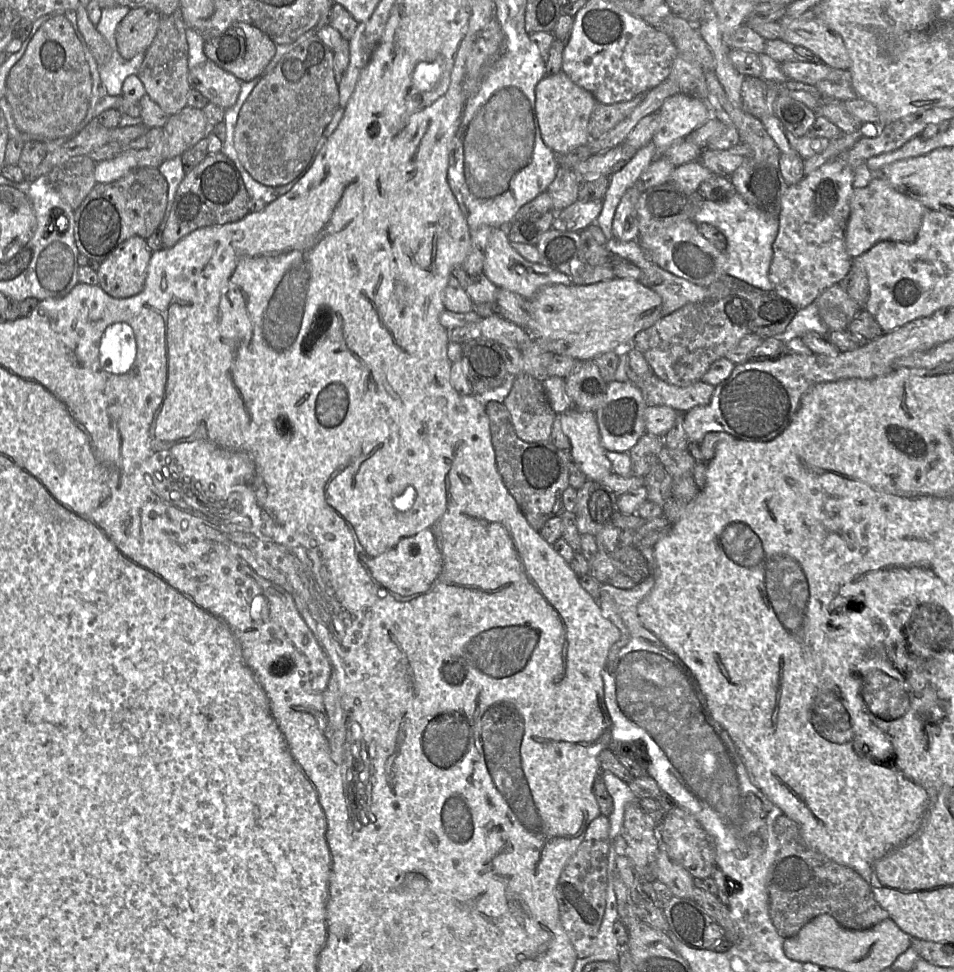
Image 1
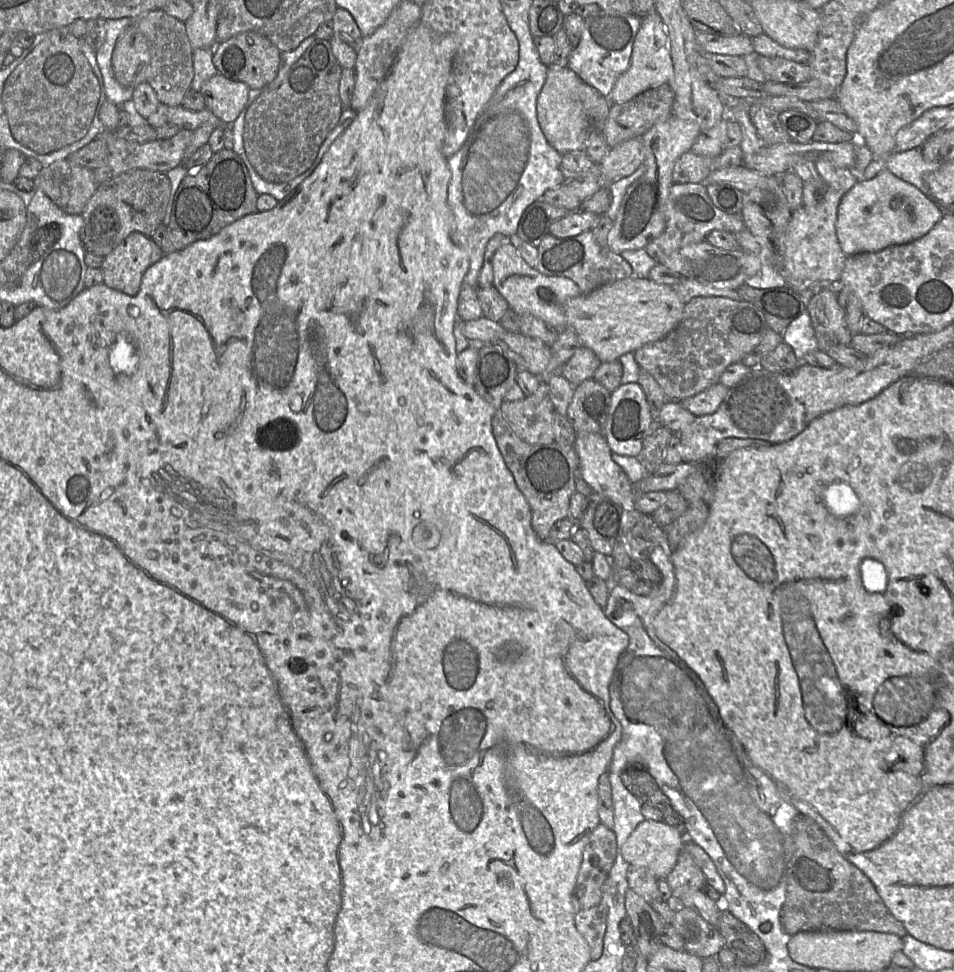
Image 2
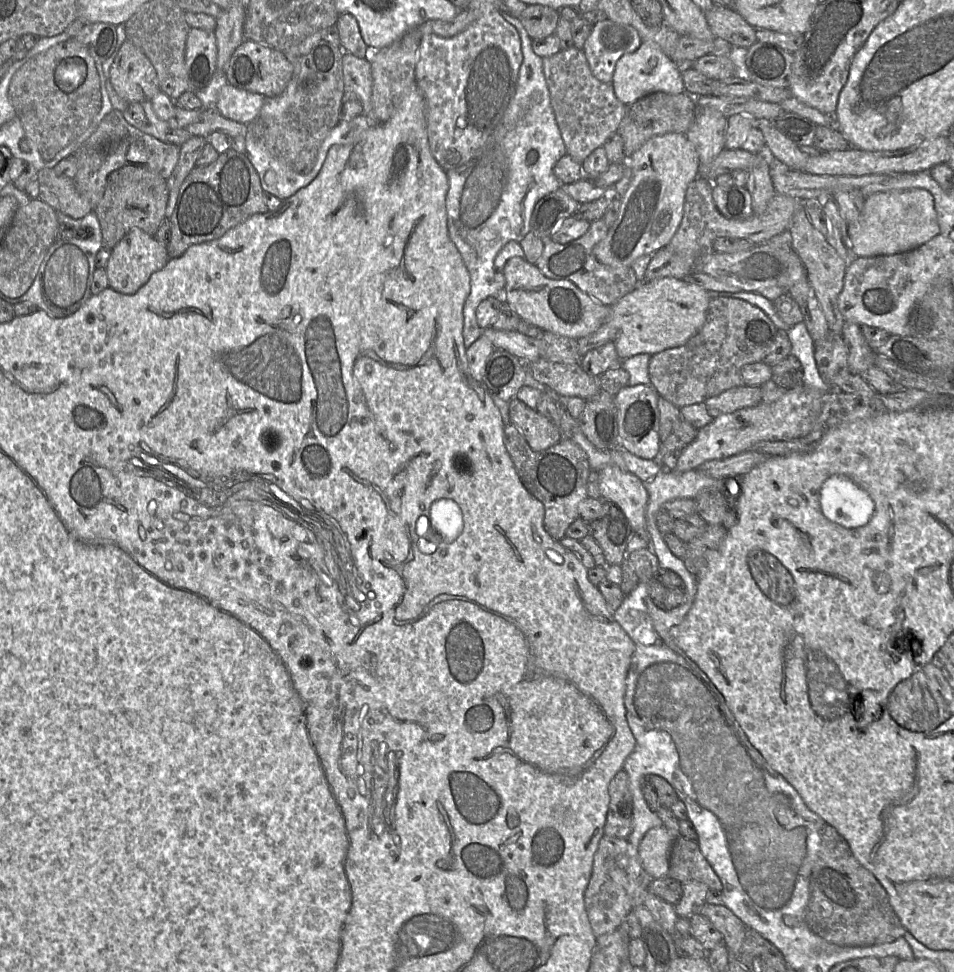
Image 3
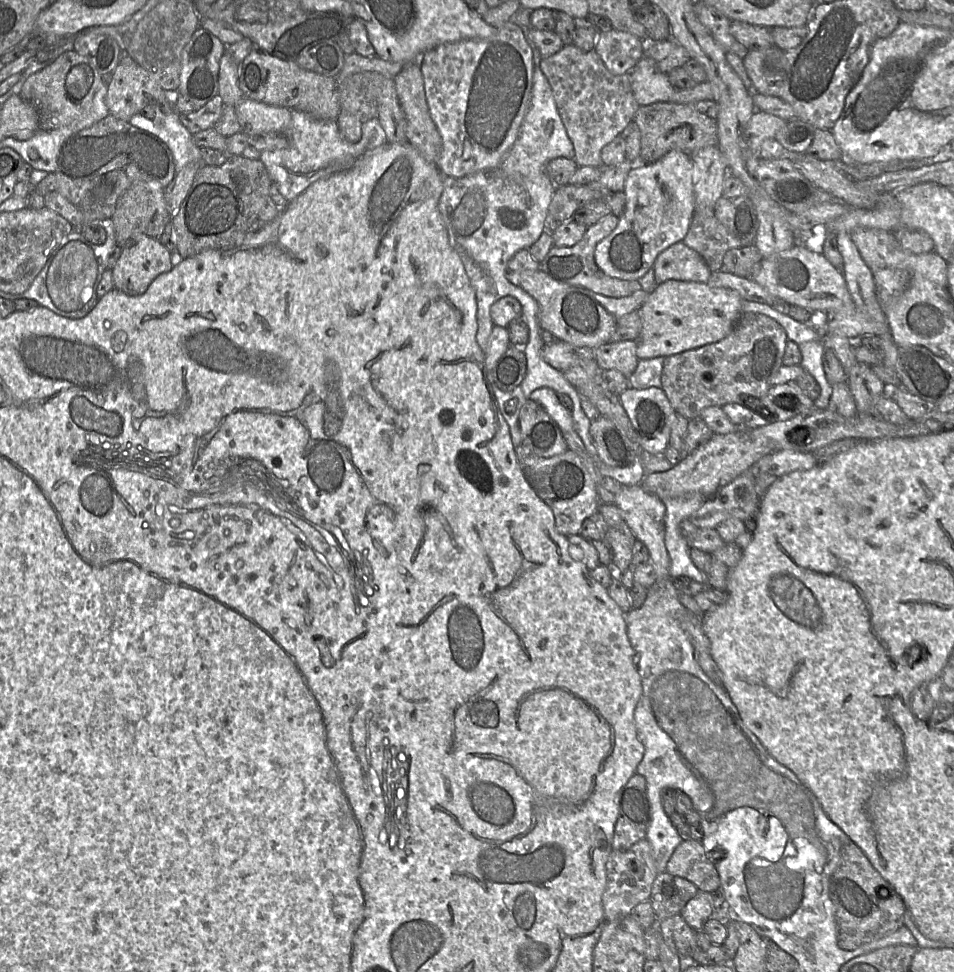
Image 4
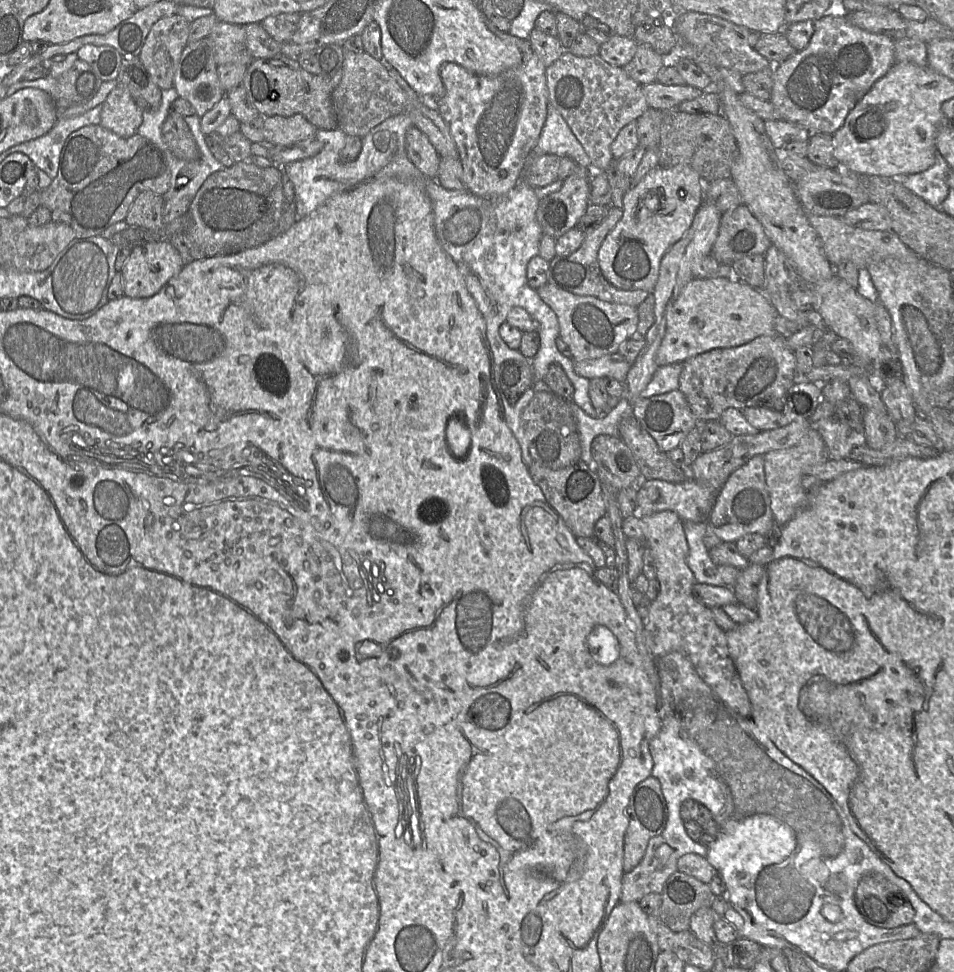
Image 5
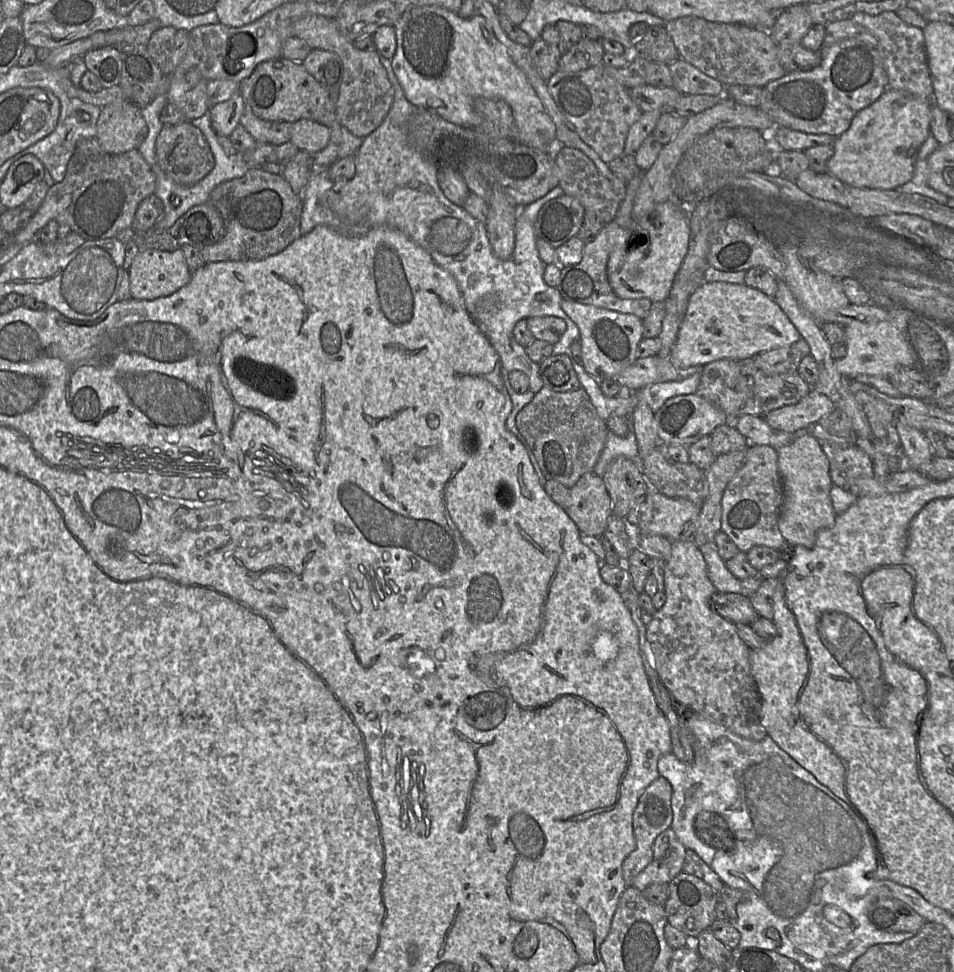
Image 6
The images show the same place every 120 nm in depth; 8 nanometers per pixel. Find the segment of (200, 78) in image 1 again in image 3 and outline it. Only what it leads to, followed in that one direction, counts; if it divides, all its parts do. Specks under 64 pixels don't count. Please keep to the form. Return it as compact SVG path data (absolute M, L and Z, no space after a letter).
M227 83L219 91L215 108L223 117L247 125L259 115L265 99Z

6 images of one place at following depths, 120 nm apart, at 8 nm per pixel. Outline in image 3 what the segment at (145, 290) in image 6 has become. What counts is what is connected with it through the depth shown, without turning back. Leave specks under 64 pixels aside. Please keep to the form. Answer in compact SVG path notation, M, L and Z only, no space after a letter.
M133 228L111 250L105 268L109 287L123 294L136 293L149 280L153 273L165 267L169 259L166 246L143 230Z

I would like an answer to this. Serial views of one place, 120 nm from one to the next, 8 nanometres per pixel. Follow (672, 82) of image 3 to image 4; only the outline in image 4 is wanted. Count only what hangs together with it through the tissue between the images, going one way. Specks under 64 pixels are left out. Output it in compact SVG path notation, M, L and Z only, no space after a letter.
M643 56L628 73L634 97L639 105L672 99L676 88L670 83L668 75L658 69L652 58Z

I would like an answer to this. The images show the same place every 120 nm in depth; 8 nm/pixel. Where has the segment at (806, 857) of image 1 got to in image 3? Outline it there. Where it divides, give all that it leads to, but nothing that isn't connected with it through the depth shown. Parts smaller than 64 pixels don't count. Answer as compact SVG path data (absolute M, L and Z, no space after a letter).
M829 824L820 831L820 843L815 847L815 860L809 876L810 900L806 910L809 928L826 941L847 947L869 947L891 943L903 937L906 928L895 913L889 896L877 878L854 857L847 841Z

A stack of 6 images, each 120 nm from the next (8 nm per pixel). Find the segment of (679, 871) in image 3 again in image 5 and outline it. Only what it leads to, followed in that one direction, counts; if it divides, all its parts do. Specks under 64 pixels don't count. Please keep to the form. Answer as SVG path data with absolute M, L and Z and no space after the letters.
M686 853L678 859L678 871L691 875L709 885L715 895L726 894L726 885L720 873L706 857L696 853Z

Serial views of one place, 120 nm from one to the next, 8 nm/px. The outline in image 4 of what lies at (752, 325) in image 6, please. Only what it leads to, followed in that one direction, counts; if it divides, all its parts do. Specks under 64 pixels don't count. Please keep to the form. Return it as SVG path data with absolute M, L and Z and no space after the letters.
M667 280L659 284L637 310L642 322L637 357L666 358L724 339L743 313L743 300L737 291L702 282Z

